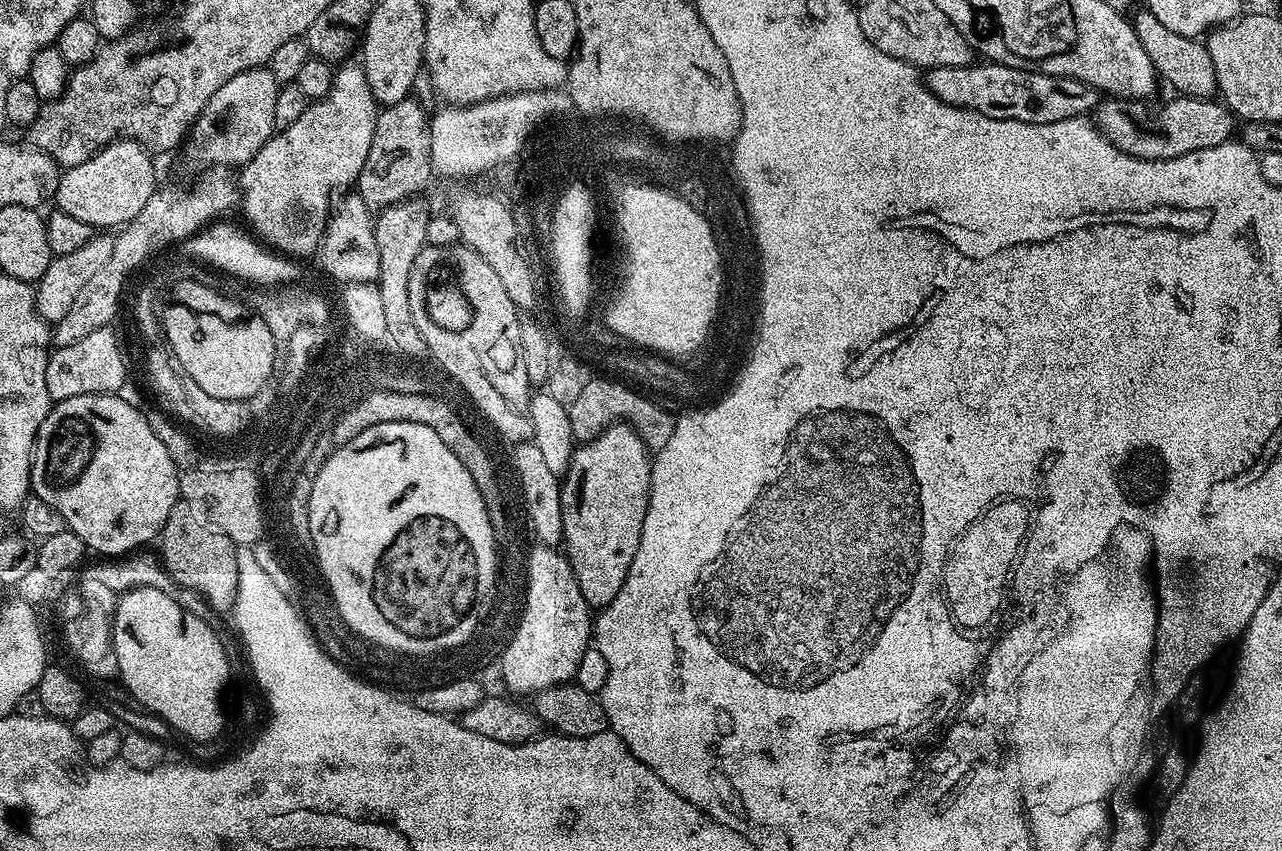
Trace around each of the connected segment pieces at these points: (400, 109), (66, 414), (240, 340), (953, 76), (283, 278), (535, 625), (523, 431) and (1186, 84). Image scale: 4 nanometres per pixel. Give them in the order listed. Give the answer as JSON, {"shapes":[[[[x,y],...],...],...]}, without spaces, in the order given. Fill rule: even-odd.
{"shapes":[[[[409,98],[379,109],[374,126],[374,138],[370,142],[370,154],[366,154],[366,162],[355,182],[358,194],[362,202],[366,202],[369,211],[379,212],[383,208],[389,208],[392,204],[401,204],[404,200],[413,199],[427,186],[428,179],[433,179],[429,121],[429,113],[424,113],[423,106],[416,101],[416,98]]],[[[101,394],[55,401],[46,414],[46,418],[36,435],[36,444],[32,447],[31,491],[39,500],[54,506],[54,510],[58,510],[58,514],[62,514],[67,531],[78,534],[78,538],[82,538],[85,549],[92,551],[93,548],[94,551],[101,552],[102,555],[100,556],[104,558],[120,558],[125,554],[132,554],[143,549],[148,546],[146,544],[150,543],[151,540],[153,543],[159,537],[161,530],[164,529],[164,523],[170,514],[170,510],[180,500],[178,474],[170,454],[167,453],[166,446],[162,444],[161,439],[151,429],[147,415],[143,411],[140,413],[130,401],[123,400],[122,397],[123,395],[120,394]]],[[[168,308],[164,320],[167,336],[172,336],[172,346],[180,352],[182,368],[213,398],[250,399],[263,390],[277,371],[278,343],[260,319],[226,322],[217,315],[196,316],[188,308]]],[[[991,62],[934,68],[927,73],[926,83],[937,98],[950,106],[974,110],[978,114],[986,114],[986,118],[1031,124],[1087,117],[1102,100],[1101,93],[1081,80]]],[[[213,222],[200,229],[192,239],[183,241],[185,254],[193,256],[193,261],[209,269],[249,286],[292,286],[297,283],[295,280],[300,276],[300,268],[295,259],[269,250],[239,223],[224,223],[228,222]]],[[[546,550],[536,552],[532,556],[532,600],[528,600],[528,612],[523,615],[515,644],[503,657],[502,683],[512,692],[529,694],[569,683],[594,632],[594,620],[588,612],[590,605],[584,601],[567,559],[563,555],[552,556]]],[[[425,243],[418,258],[414,258],[414,266],[410,270],[410,306],[411,311],[416,312],[415,324],[424,338],[431,359],[439,357],[448,365],[503,432],[515,440],[531,441],[532,423],[528,403],[533,393],[530,391],[524,360],[520,357],[521,317],[510,294],[506,294],[506,286],[502,286],[502,278],[490,270],[489,263],[464,243],[450,246]]],[[[1140,10],[1134,16],[1134,27],[1138,34],[1138,42],[1142,42],[1142,50],[1146,50],[1146,55],[1152,59],[1152,64],[1156,67],[1159,79],[1164,80],[1170,87],[1181,96],[1202,96],[1212,98],[1217,95],[1216,75],[1214,74],[1214,62],[1210,62],[1207,43],[1199,39],[1174,34],[1174,30],[1166,30],[1154,14],[1147,10]]]]}

